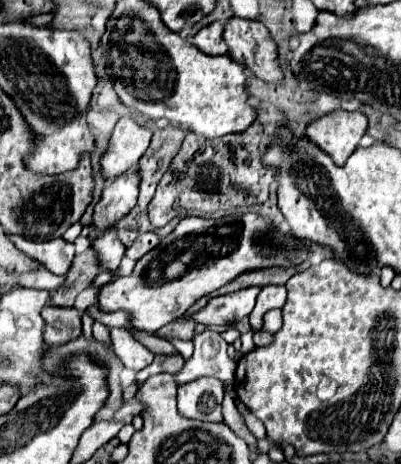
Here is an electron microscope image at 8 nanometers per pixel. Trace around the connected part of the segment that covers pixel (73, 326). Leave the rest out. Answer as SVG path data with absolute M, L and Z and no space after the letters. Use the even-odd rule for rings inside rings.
M45 306L41 316L45 320L43 338L47 346L65 344L81 336L81 312L77 312L75 308Z

